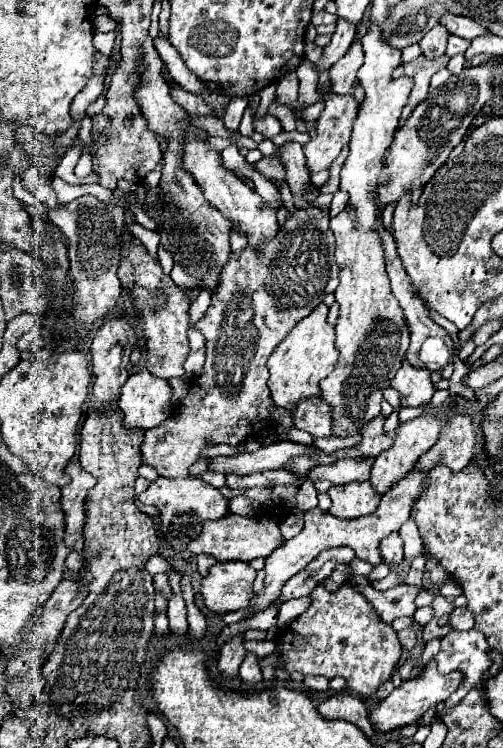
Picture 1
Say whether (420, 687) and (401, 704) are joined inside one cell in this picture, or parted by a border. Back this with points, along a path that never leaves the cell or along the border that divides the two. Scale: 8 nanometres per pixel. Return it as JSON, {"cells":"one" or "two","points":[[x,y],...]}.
{"cells":"one","points":[[411,696]]}

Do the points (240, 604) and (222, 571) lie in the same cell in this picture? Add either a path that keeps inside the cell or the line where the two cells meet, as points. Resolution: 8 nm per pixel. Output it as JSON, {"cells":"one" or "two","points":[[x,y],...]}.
{"cells":"one","points":[[217,596]]}

